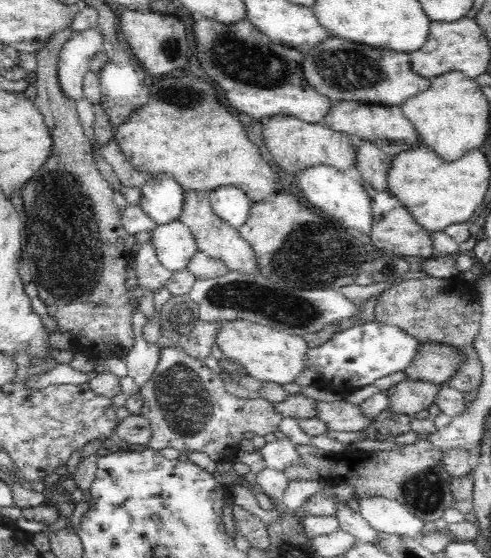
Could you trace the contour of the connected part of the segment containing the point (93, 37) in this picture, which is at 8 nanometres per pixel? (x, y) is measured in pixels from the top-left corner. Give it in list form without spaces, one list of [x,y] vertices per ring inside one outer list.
[[[98,27],[75,33],[61,49],[58,62],[59,83],[61,90],[75,105],[84,97],[83,78],[89,72],[89,63],[100,52],[104,52],[104,43]]]

